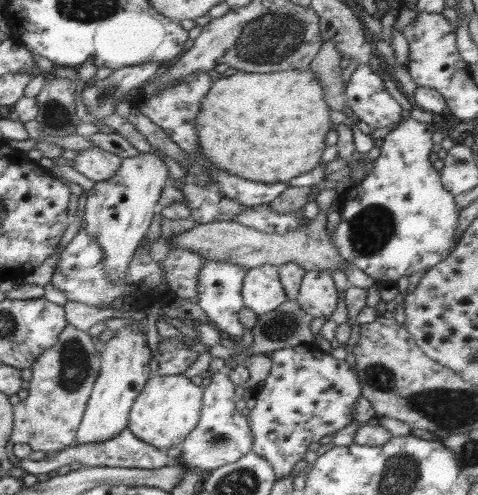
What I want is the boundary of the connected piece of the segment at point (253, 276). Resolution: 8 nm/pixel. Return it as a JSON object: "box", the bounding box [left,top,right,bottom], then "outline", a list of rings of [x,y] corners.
{"box":[242,264,287,315],"outline":[[[263,264],[250,268],[243,279],[242,299],[244,306],[258,315],[281,306],[287,298],[278,267]]]}

